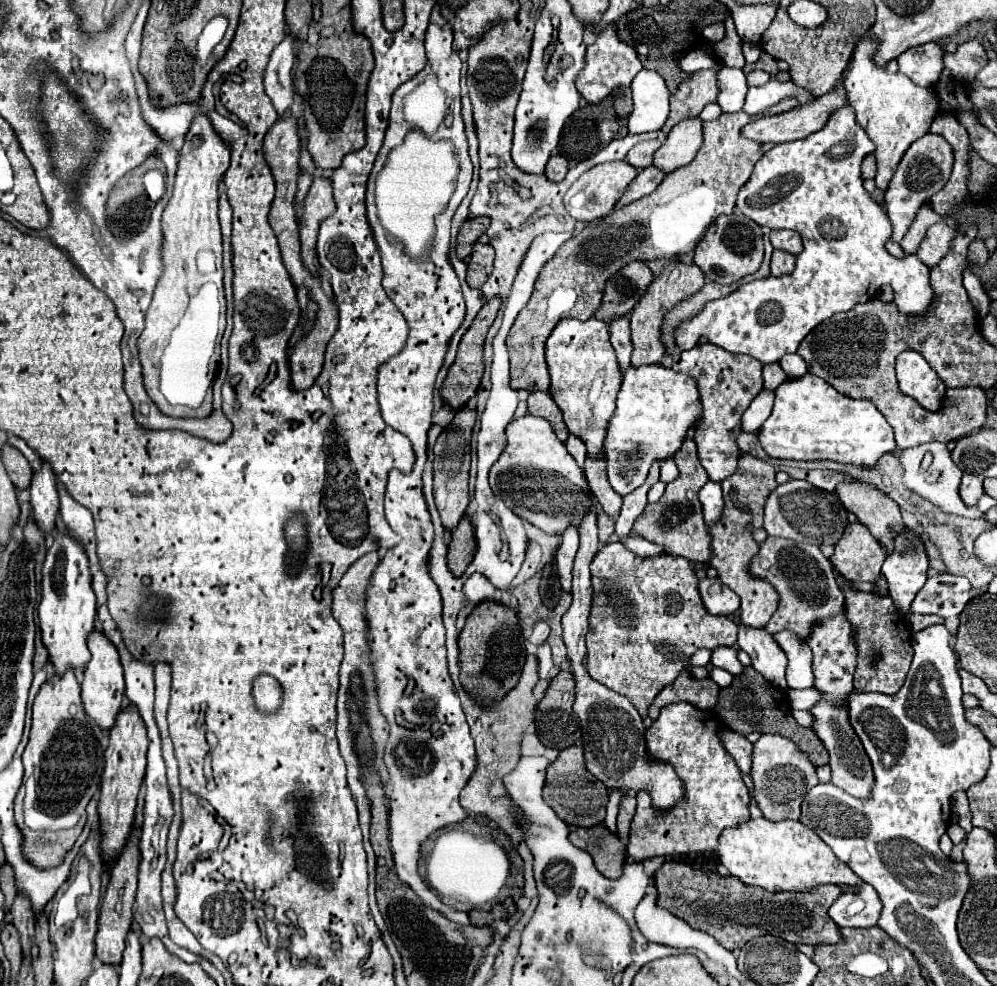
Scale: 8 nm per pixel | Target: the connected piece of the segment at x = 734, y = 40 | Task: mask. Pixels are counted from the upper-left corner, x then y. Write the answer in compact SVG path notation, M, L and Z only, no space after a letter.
M731 16L727 17L726 23L727 39L722 39L714 44L715 53L723 65L742 69L745 65L742 53L743 42L736 32Z

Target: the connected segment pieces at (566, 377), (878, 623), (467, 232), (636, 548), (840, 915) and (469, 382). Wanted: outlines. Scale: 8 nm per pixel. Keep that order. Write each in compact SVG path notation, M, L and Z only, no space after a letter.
M591 317L587 321L563 319L547 339L547 365L551 373L551 397L563 411L569 433L579 435L587 445L587 455L595 457L603 451L605 429L613 417L613 405L621 387L621 371L609 341L609 327Z
M839 573L839 589L845 595L845 617L851 623L851 637L855 641L857 647L857 669L855 669L855 691L879 691L879 693L887 693L893 695L901 689L907 671L911 667L911 657L913 657L913 649L911 649L911 631L905 623L905 619L899 615L897 609L893 609L893 601L889 597L879 597L873 593L863 593L853 589L849 579L843 579Z
M469 217L463 223L463 227L459 231L459 237L457 237L457 255L461 259L465 259L465 257L471 255L475 241L487 231L489 223L491 223L489 217Z
M633 535L629 539L625 539L623 545L629 551L633 551L635 555L639 555L639 557L655 557L655 555L663 555L665 553L663 549L659 549L659 545L653 545L649 541L645 541L643 537L633 537Z
M863 883L857 891L845 891L829 909L839 927L873 927L881 913L881 899L877 891Z
M493 297L493 301L487 301L479 315L475 317L473 325L469 327L469 331L463 335L461 343L459 343L459 351L457 351L457 359L455 363L449 367L449 373L445 377L445 383L441 385L441 397L443 401L447 401L453 409L461 409L477 391L479 383L481 383L481 377L483 377L483 345L485 345L485 337L487 337L487 331L489 327L493 325L495 317L497 317L497 311L501 307L501 297Z

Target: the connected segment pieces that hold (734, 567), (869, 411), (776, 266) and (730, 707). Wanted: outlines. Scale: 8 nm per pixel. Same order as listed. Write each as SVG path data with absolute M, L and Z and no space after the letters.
M739 457L737 471L729 475L725 481L721 481L721 485L725 497L725 517L721 519L721 525L709 527L709 533L713 537L713 553L715 553L715 557L709 563L711 567L717 569L717 577L739 595L741 623L751 627L765 627L765 623L771 619L771 615L779 605L779 597L773 585L769 585L769 581L761 577L753 577L749 573L749 565L759 551L759 545L753 539L753 531L763 527L763 505L769 493L777 487L775 467L767 459Z
M817 375L787 379L775 389L771 417L761 425L761 445L769 457L779 459L835 459L875 467L883 453L896 447L893 430L870 401L841 395Z
M775 249L773 251L773 257L771 257L771 275L779 277L779 275L787 275L791 273L795 267L795 257L791 253L785 253L781 249Z
M745 667L741 675L733 677L733 683L729 687L723 687L715 705L715 713L725 721L725 725L741 735L759 731L759 733L779 733L787 739L793 739L797 747L801 747L809 759L813 759L813 765L821 767L829 763L829 755L825 753L825 745L821 745L821 739L811 731L795 723L789 707L787 693L783 689L773 689L769 681L765 681L753 667Z

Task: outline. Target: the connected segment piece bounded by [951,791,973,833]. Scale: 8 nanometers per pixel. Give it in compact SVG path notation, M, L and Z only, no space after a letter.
M963 791L955 793L955 795L953 795L953 801L951 801L951 807L953 807L953 811L959 815L959 825L969 833L973 825L971 825L971 809L969 809L969 799L967 799L967 795L965 795Z

